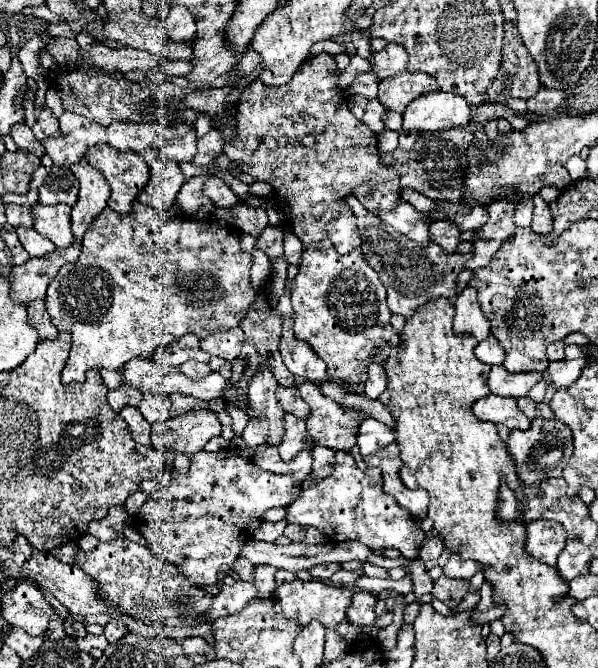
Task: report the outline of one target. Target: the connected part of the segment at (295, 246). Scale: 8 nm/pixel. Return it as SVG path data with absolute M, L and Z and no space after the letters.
M285 232L283 239L284 253L283 256L290 265L298 266L301 262L303 251L301 241L292 232Z

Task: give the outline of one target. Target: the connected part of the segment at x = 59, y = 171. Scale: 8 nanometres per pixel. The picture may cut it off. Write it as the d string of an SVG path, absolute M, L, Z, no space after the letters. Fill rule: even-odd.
M53 166L45 178L45 182L39 186L39 204L69 204L73 206L77 202L79 184L69 168Z

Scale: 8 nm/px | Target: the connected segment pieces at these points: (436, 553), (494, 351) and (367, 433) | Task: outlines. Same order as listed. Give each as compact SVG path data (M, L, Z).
M433 536L433 538L427 538L423 542L423 548L421 548L419 558L423 560L423 564L425 564L427 570L431 570L433 566L437 566L437 560L439 560L439 556L441 556L443 550L445 550L445 546L443 546L441 536Z
M489 336L487 340L479 342L475 348L475 356L483 362L483 364L503 364L503 348L499 346L497 340L493 340L493 336Z
M363 418L361 420L359 430L357 430L357 444L361 448L361 456L373 454L379 448L385 448L387 444L391 444L393 440L395 440L395 436L385 424L381 424L373 418Z

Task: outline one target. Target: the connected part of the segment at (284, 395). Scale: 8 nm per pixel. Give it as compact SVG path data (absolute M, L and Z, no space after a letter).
M279 386L277 388L277 400L281 402L281 408L287 412L287 414L293 414L301 420L307 420L309 416L309 406L305 404L305 400L301 400L297 388L285 388L285 386Z

